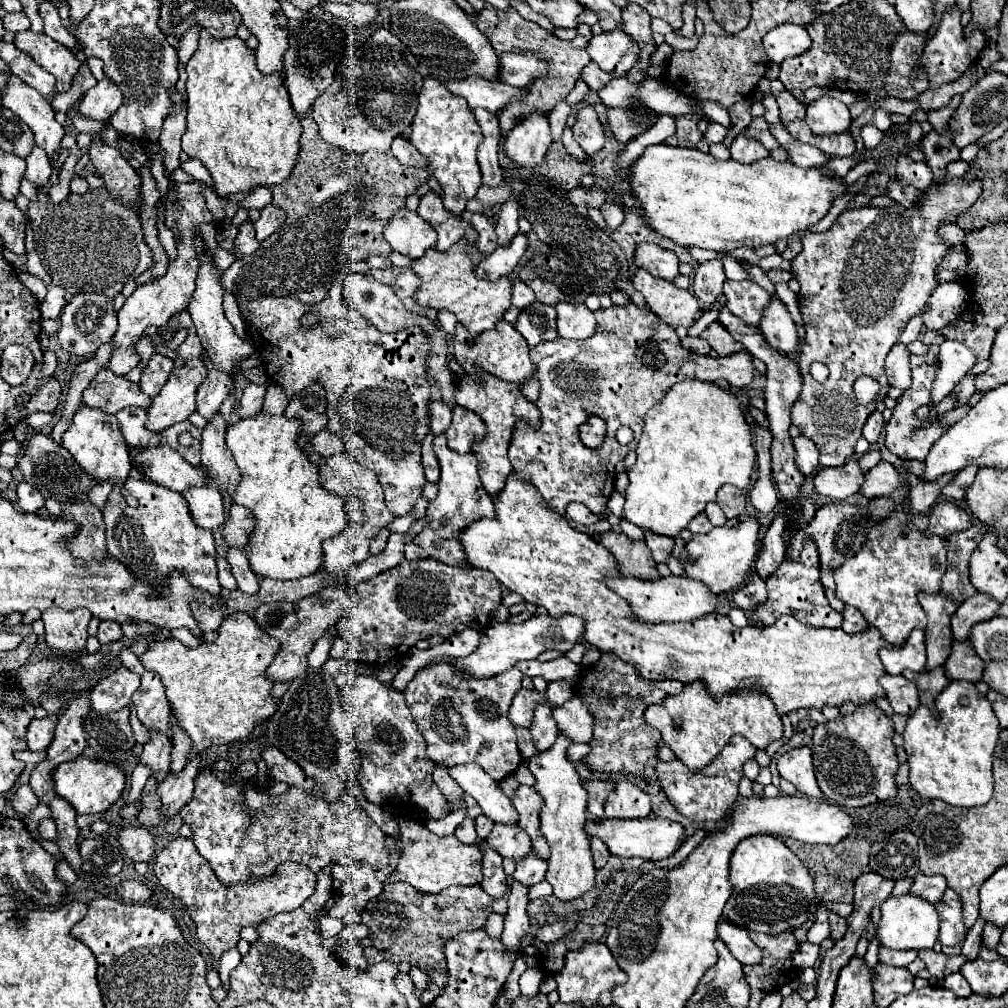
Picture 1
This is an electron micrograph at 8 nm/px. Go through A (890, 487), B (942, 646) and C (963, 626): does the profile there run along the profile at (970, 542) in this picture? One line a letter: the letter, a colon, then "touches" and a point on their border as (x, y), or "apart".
A: apart
B: touches (948, 596)
C: touches (968, 598)

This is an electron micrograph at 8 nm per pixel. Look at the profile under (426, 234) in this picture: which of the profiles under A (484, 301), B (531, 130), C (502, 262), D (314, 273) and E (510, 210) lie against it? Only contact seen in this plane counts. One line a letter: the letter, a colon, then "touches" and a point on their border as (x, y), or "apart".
A: touches (425, 253)
B: apart
C: apart
D: touches (386, 226)
E: apart

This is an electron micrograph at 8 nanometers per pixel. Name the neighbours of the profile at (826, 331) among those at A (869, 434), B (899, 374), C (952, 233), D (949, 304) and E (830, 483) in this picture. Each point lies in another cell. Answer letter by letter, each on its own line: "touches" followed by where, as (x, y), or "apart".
A: touches (865, 422)
B: touches (884, 364)
C: touches (942, 237)
D: touches (932, 293)
E: touches (839, 465)

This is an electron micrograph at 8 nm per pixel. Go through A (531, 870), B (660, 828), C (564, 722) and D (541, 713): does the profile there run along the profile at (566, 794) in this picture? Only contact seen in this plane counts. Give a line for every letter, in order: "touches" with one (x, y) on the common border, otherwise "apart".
A: touches (545, 869)
B: touches (583, 828)
C: touches (565, 734)
D: touches (551, 745)

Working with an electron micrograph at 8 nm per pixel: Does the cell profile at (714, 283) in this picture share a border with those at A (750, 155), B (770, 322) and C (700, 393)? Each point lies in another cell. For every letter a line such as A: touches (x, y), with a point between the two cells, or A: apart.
A: apart
B: apart
C: apart

